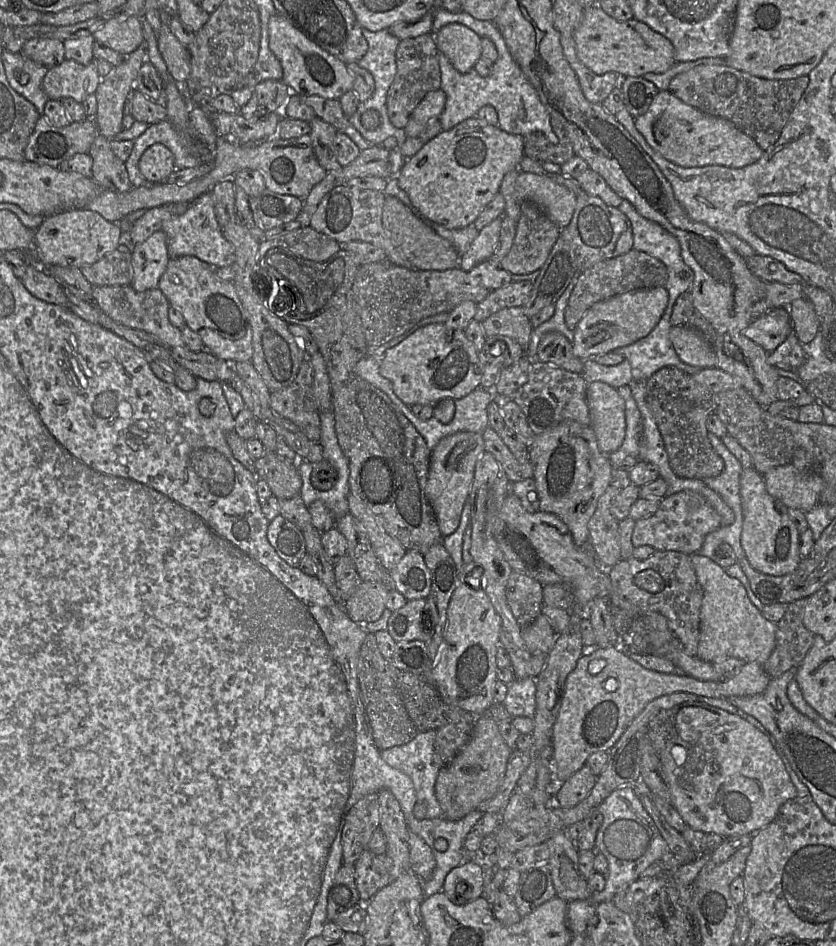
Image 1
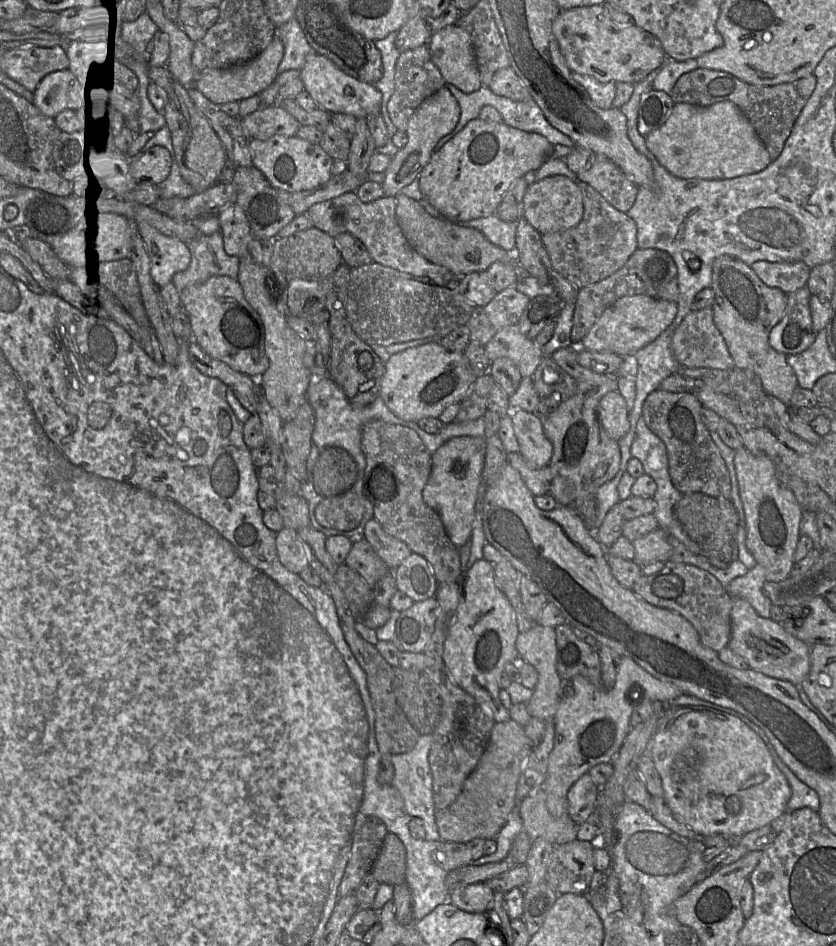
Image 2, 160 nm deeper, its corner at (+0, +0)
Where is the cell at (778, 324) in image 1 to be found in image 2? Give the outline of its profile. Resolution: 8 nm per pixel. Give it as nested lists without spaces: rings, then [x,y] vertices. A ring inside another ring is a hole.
[[[805,286],[787,294],[787,307],[782,320],[769,333],[769,344],[786,355],[808,349],[817,337],[810,311],[811,292]]]

